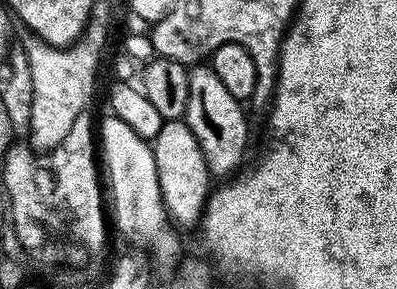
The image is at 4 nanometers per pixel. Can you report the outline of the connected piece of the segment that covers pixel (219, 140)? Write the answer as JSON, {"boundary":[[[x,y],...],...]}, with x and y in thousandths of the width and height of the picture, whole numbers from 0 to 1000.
{"boundary":[[[494,228],[476,246],[469,426],[479,450],[489,450],[499,505],[509,505],[509,533],[537,612],[582,612],[617,564],[615,509],[625,498],[625,415],[615,405],[615,374],[617,363],[594,346],[579,311],[569,311],[569,294],[552,277],[549,256],[539,256],[529,228]]]}

